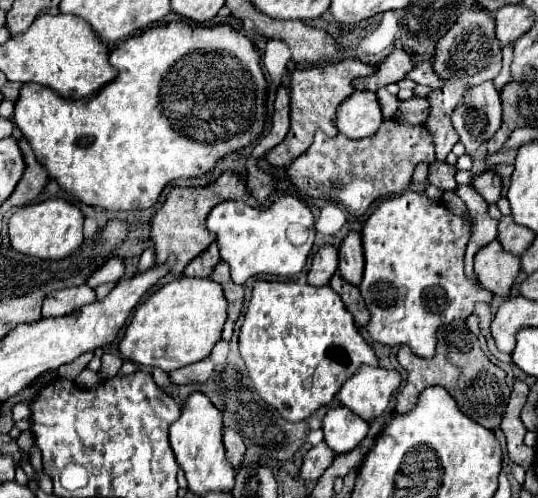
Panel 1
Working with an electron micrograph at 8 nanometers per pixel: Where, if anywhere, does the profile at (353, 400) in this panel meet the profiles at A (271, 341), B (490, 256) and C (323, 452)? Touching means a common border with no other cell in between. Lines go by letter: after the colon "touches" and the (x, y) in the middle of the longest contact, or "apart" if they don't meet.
A: touches (352, 375)
B: apart
C: apart

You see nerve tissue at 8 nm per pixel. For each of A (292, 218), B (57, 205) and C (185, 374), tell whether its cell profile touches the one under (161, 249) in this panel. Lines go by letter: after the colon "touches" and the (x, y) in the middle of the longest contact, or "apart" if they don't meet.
A: touches (213, 207)
B: apart
C: apart

